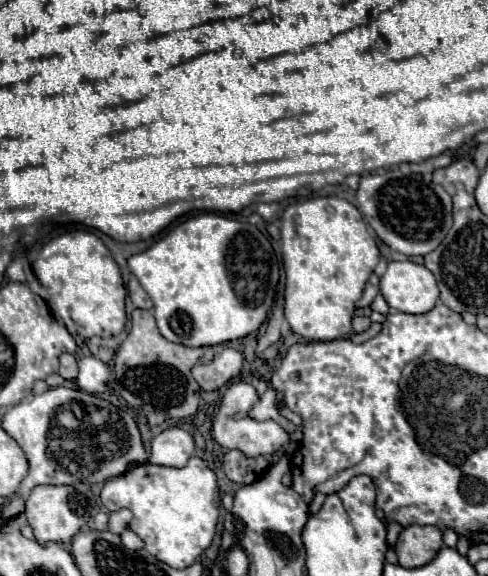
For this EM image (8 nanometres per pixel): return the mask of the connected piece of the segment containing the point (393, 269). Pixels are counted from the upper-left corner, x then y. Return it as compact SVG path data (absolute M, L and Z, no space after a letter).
M410 260L388 262L388 270L380 278L380 292L390 308L396 308L398 312L406 312L406 314L426 314L436 306L440 294L434 274L426 266L418 266Z

